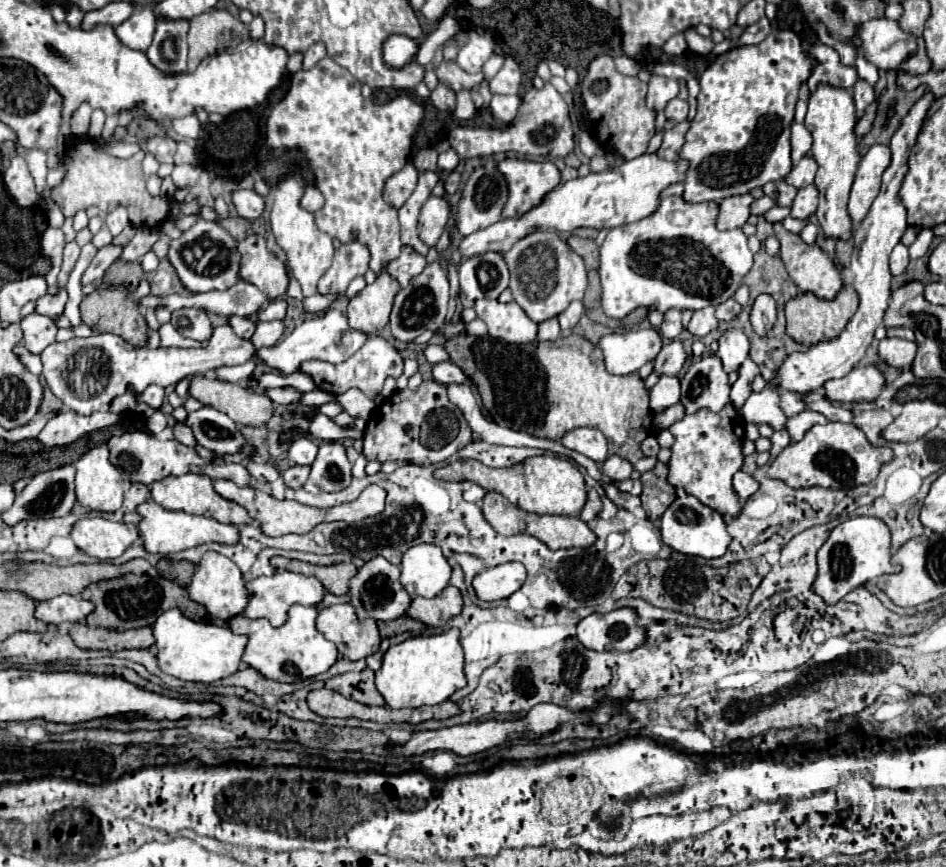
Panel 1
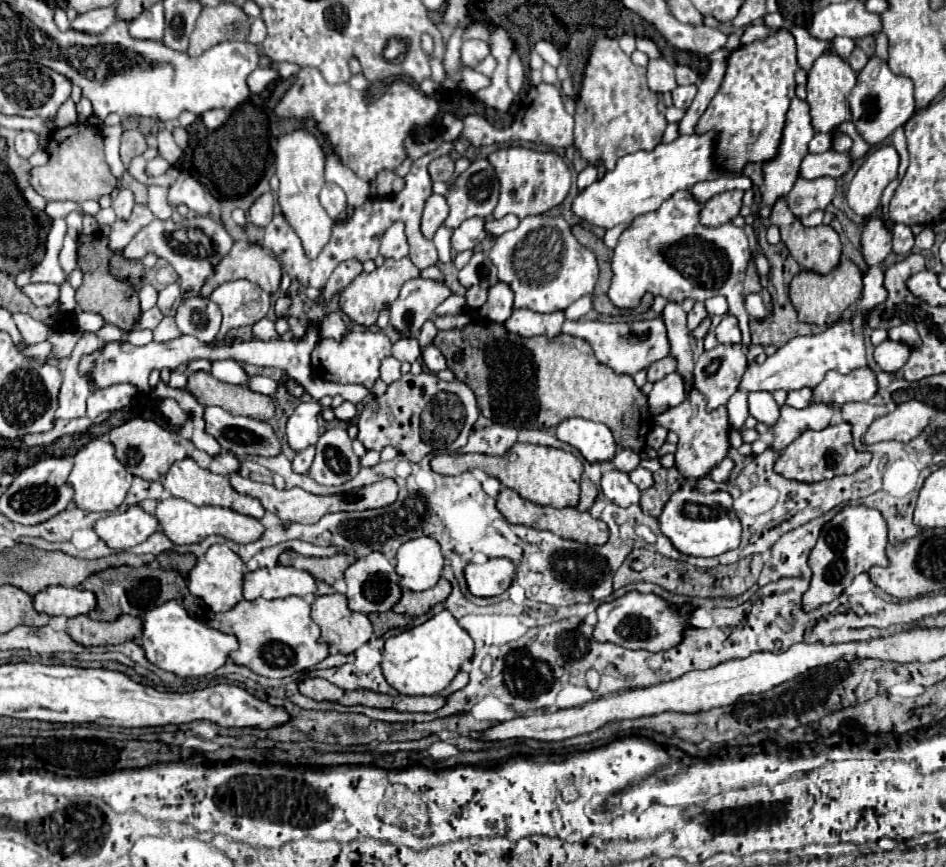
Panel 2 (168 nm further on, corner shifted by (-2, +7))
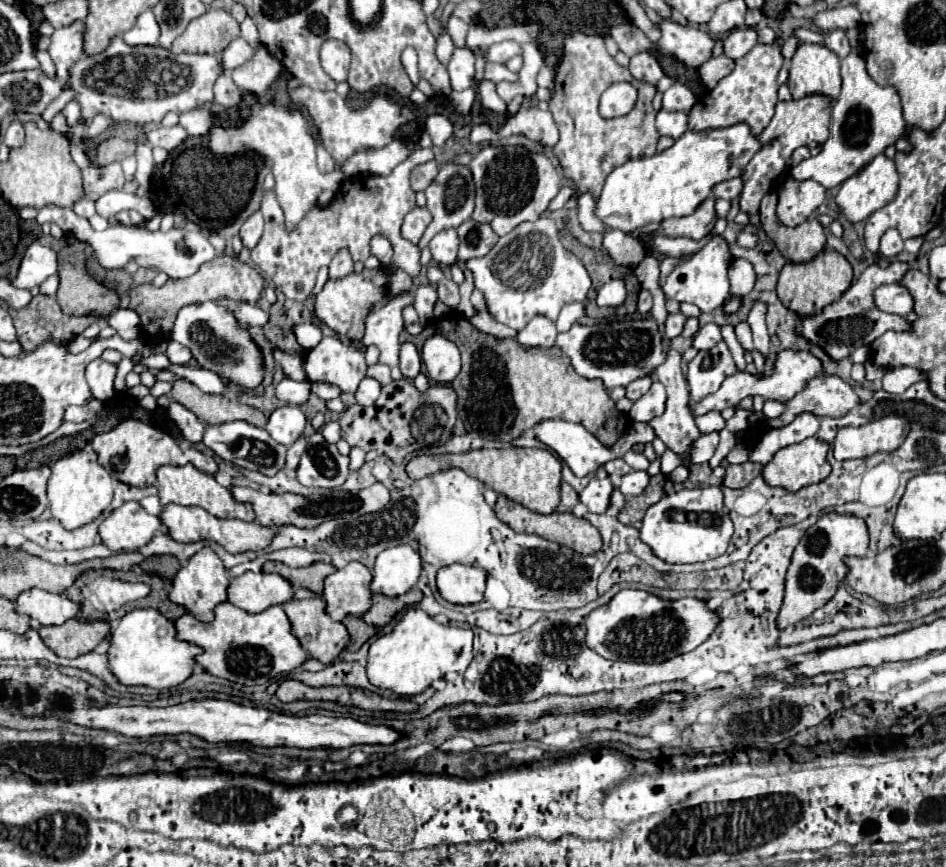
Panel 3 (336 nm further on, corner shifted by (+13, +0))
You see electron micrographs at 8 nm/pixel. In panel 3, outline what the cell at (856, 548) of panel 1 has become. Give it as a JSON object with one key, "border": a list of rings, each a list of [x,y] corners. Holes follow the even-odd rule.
{"border":[[[836,511],[822,515],[818,523],[806,531],[798,547],[794,549],[792,563],[788,567],[784,581],[784,603],[776,619],[778,629],[786,629],[788,625],[798,623],[808,615],[812,615],[816,609],[824,607],[834,597],[838,581],[842,581],[848,573],[844,557],[846,555],[862,557],[866,555],[866,551],[868,551],[868,529],[864,519],[852,515],[840,515]]]}

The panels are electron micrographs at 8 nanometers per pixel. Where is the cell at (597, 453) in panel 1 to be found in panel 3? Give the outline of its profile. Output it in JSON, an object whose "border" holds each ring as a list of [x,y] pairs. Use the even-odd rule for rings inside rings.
{"border":[[[548,419],[548,421],[542,421],[534,427],[534,433],[536,437],[546,445],[550,447],[552,451],[558,453],[558,457],[572,469],[572,473],[576,477],[584,477],[588,473],[594,473],[600,465],[608,463],[610,459],[622,458],[624,454],[632,449],[634,443],[648,443],[654,439],[654,431],[652,427],[648,427],[648,423],[634,422],[632,427],[617,441],[612,448],[604,447],[592,433],[588,433],[582,425],[578,423],[570,423],[570,421],[562,421],[562,419]],[[640,433],[640,435],[638,435]],[[646,435],[646,437],[644,437]]]}

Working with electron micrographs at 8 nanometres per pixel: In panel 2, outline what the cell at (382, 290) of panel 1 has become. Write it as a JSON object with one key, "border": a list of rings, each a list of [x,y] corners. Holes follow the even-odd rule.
{"border":[[[401,258],[401,260],[385,260],[385,264],[377,270],[373,270],[371,274],[359,274],[341,294],[339,294],[339,306],[341,310],[357,324],[369,328],[377,322],[377,316],[383,308],[387,308],[397,296],[401,286],[419,276],[419,268],[409,260],[409,258]]]}

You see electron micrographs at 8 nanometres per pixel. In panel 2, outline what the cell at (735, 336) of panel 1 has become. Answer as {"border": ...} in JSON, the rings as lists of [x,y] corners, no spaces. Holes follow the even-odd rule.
{"border":[[[725,314],[721,324],[715,330],[715,336],[719,344],[741,344],[741,330],[739,330],[739,322],[735,320],[735,316]]]}

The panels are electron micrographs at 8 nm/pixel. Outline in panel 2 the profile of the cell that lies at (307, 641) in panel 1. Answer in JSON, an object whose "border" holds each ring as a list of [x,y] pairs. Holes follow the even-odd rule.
{"border":[[[289,596],[283,600],[257,598],[255,602],[241,600],[235,608],[223,614],[209,614],[207,624],[235,634],[239,640],[239,650],[231,652],[235,664],[247,666],[255,674],[267,678],[287,678],[297,672],[305,672],[329,656],[329,644],[321,640],[319,626],[309,616],[311,604],[307,598]]]}

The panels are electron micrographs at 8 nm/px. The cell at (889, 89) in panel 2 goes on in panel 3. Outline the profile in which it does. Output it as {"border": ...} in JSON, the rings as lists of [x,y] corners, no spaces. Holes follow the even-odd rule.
{"border":[[[852,49],[842,59],[842,93],[832,107],[830,141],[826,141],[818,155],[802,161],[790,169],[790,175],[798,181],[814,179],[826,189],[842,185],[848,177],[860,173],[876,155],[898,139],[908,139],[910,125],[902,117],[900,97],[894,87],[880,87],[870,79],[864,67],[864,57],[858,49]]]}

